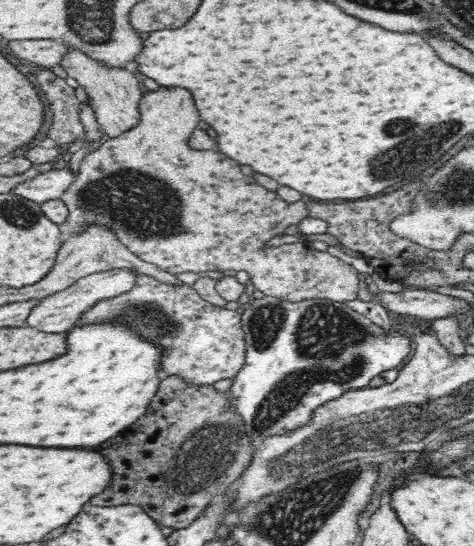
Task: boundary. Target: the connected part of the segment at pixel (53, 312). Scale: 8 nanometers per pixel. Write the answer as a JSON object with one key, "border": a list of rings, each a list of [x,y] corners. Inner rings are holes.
{"border":[[[116,268],[106,270],[105,272],[89,274],[89,276],[77,280],[77,282],[68,286],[65,290],[41,299],[41,302],[29,313],[27,324],[41,332],[53,332],[53,334],[66,333],[77,324],[83,312],[91,310],[93,304],[97,304],[99,300],[107,300],[107,298],[119,296],[119,294],[125,294],[133,286],[135,286],[135,272],[131,271],[131,269]]]}

